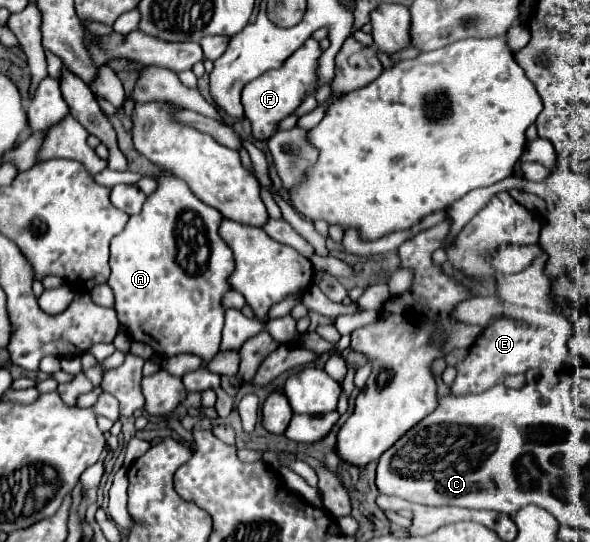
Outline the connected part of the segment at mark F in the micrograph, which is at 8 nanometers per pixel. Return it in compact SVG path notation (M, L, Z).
M306 39L306 43L294 51L282 67L270 69L264 75L256 77L242 89L242 107L244 115L252 121L252 131L256 139L268 139L274 133L274 127L280 119L288 117L298 109L298 105L312 93L316 83L316 63L322 49L318 41Z

